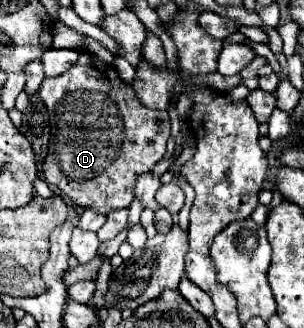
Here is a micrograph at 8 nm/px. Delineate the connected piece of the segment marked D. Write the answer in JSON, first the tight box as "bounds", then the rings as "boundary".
{"bounds":[40,53,170,215],"boundary":[[[82,53],[80,61],[64,75],[44,79],[40,85],[40,97],[48,107],[52,129],[48,155],[42,163],[42,175],[46,183],[58,187],[76,205],[100,211],[104,215],[130,207],[138,175],[150,171],[166,155],[166,139],[170,137],[168,113],[142,105],[132,85],[120,81],[116,67],[102,63],[90,53]]]}

